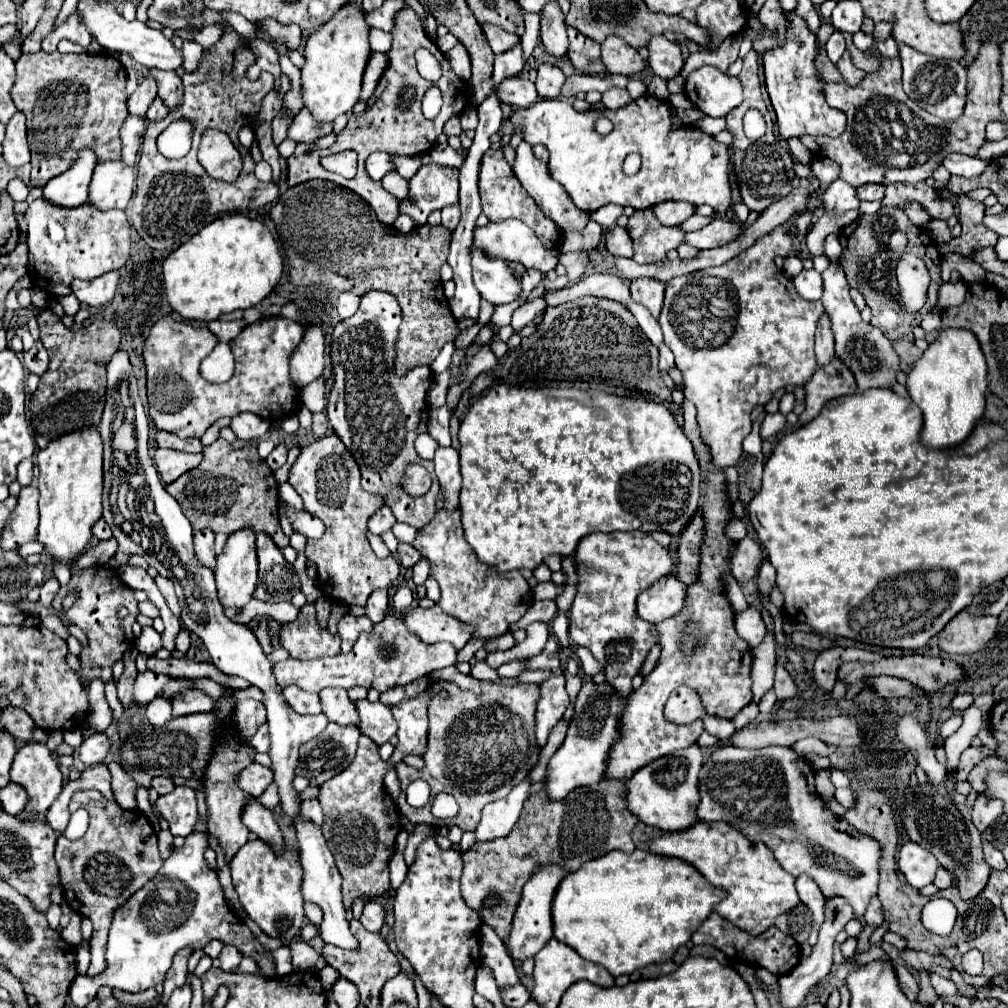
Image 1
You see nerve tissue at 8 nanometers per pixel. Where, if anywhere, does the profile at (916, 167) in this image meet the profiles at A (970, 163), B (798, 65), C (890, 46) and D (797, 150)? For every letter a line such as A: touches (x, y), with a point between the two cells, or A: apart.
A: touches (956, 152)
B: touches (834, 108)
C: touches (889, 57)
D: touches (806, 147)

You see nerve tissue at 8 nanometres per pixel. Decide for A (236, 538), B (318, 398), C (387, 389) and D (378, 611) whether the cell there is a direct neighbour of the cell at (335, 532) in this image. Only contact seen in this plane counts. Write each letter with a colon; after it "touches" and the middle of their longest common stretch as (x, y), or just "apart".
A: apart
B: apart
C: touches (360, 481)
D: touches (372, 592)

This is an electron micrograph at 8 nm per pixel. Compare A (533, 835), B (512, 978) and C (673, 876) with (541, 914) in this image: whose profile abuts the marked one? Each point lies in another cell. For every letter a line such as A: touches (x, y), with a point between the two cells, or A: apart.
A: touches (522, 889)
B: touches (507, 953)
C: touches (551, 904)

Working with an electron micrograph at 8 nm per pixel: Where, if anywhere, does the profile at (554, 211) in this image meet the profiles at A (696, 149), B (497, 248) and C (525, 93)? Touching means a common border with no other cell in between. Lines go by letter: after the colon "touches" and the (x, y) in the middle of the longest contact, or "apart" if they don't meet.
A: touches (565, 190)
B: apart
C: apart

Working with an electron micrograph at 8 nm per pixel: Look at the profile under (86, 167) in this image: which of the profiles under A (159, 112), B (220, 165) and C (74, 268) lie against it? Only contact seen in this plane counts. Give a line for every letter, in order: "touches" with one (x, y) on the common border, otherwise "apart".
A: apart
B: apart
C: touches (61, 207)

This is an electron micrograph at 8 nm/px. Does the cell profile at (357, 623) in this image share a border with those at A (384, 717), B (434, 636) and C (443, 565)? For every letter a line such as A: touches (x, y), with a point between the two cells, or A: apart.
A: apart
B: apart
C: apart

